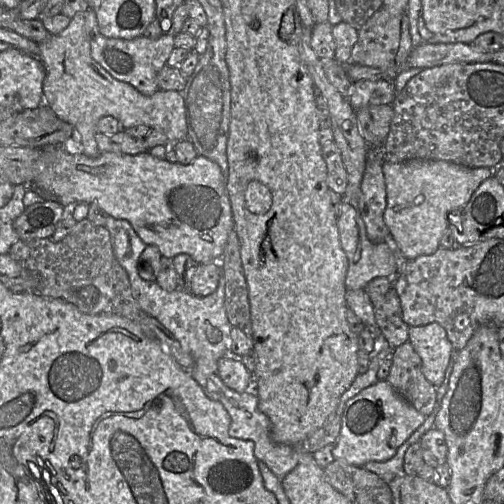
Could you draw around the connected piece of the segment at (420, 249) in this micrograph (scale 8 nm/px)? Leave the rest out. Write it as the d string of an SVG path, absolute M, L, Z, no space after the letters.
M412 159L397 163L385 161L382 170L387 201L384 221L396 246L408 260L435 253L440 247L440 239L449 227L452 218L459 216L456 213L461 213L479 185L493 176L493 170L490 168L472 168L443 160L425 159Z

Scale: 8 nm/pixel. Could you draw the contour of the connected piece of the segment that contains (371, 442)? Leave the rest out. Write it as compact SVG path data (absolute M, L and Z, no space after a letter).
M379 380L346 402L339 437L332 450L333 457L357 467L371 461L385 462L396 454L397 449L424 423L426 417L387 381Z

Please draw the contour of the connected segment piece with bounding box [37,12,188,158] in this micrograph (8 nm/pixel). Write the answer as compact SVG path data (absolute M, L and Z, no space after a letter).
M85 13L75 14L68 25L61 33L51 35L46 41L39 44L37 58L45 69L43 82L43 101L44 105L49 106L54 113L64 122L70 124L77 136L77 143L71 148L78 149L88 157L95 158L100 155L95 141L98 121L104 116L116 118L123 129L137 125L146 125L149 128L159 129L166 134L171 143L187 139L187 122L184 99L178 91L158 90L153 95L146 96L141 94L132 85L117 80L112 77L100 64L91 56L90 43L85 31Z

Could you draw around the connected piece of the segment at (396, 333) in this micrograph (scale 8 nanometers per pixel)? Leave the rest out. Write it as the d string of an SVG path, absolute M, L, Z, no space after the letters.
M393 286L381 299L372 303L376 322L389 347L396 349L407 342L410 326L403 320L400 299Z

